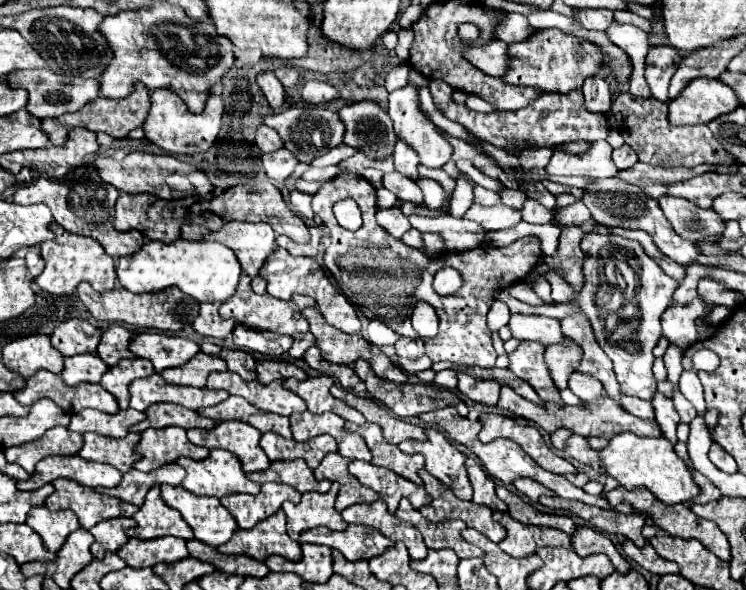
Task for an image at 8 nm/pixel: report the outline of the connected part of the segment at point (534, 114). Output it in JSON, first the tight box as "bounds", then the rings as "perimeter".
{"bounds":[430,80,610,152],"perimeter":[[[432,80],[430,82],[430,94],[434,100],[434,106],[450,120],[466,126],[476,138],[496,146],[504,148],[508,152],[522,152],[526,148],[552,148],[556,150],[558,146],[566,146],[570,142],[588,142],[594,144],[596,140],[606,140],[606,134],[610,132],[608,124],[604,122],[604,114],[588,112],[584,106],[584,96],[582,90],[570,90],[568,94],[550,94],[542,92],[532,104],[520,108],[520,110],[510,110],[510,112],[474,112],[466,104],[456,104],[452,100],[452,88],[444,80]]]}

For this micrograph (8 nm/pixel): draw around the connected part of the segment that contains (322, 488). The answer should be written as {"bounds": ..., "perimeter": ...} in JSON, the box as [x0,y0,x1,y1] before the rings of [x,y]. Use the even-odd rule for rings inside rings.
{"bounds":[248,460,330,494],"perimeter":[[[284,460],[284,462],[272,462],[268,470],[252,472],[248,474],[252,482],[264,484],[264,482],[282,482],[292,488],[296,488],[300,494],[304,492],[328,492],[330,480],[318,482],[314,478],[314,472],[304,464],[304,460]]]}

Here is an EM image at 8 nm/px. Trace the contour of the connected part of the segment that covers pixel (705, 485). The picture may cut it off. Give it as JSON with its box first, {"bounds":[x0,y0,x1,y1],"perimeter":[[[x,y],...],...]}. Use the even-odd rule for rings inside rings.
{"bounds":[694,472,722,504],"perimeter":[[[694,472],[694,480],[696,480],[698,488],[700,488],[700,494],[694,498],[696,504],[706,504],[706,502],[710,502],[710,500],[718,500],[718,498],[722,496],[720,490],[718,490],[706,476],[702,476],[700,472]]]}

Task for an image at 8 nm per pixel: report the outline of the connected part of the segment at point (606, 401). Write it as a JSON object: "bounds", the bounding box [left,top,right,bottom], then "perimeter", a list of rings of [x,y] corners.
{"bounds":[496,386,662,438],"perimeter":[[[502,386],[496,406],[502,408],[502,410],[510,410],[518,418],[534,422],[536,426],[540,426],[548,434],[552,434],[560,428],[566,428],[566,430],[570,430],[574,434],[580,434],[580,436],[586,436],[586,438],[588,436],[604,436],[606,438],[608,434],[602,432],[602,424],[612,424],[612,434],[618,434],[620,430],[628,430],[628,432],[634,432],[638,436],[662,436],[662,432],[660,432],[660,428],[656,428],[654,420],[640,420],[632,414],[620,414],[620,404],[616,404],[608,396],[602,396],[602,398],[592,400],[592,402],[580,402],[578,406],[566,406],[566,404],[560,406],[556,402],[546,402],[546,400],[540,400],[540,402],[526,400],[526,398],[518,396],[510,386]]]}

